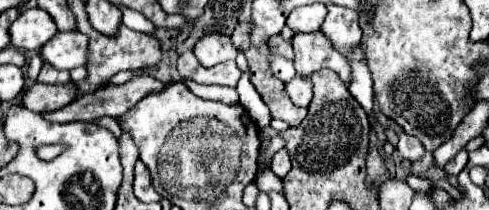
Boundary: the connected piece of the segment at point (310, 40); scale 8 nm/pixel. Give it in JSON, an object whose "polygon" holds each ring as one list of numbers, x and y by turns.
{"polygon":[[296,33,292,39,294,47,294,67,296,75,302,79,308,79,314,71,328,67,340,75,344,83,348,83,350,77,350,65,348,61,330,45,330,41,320,33]]}

